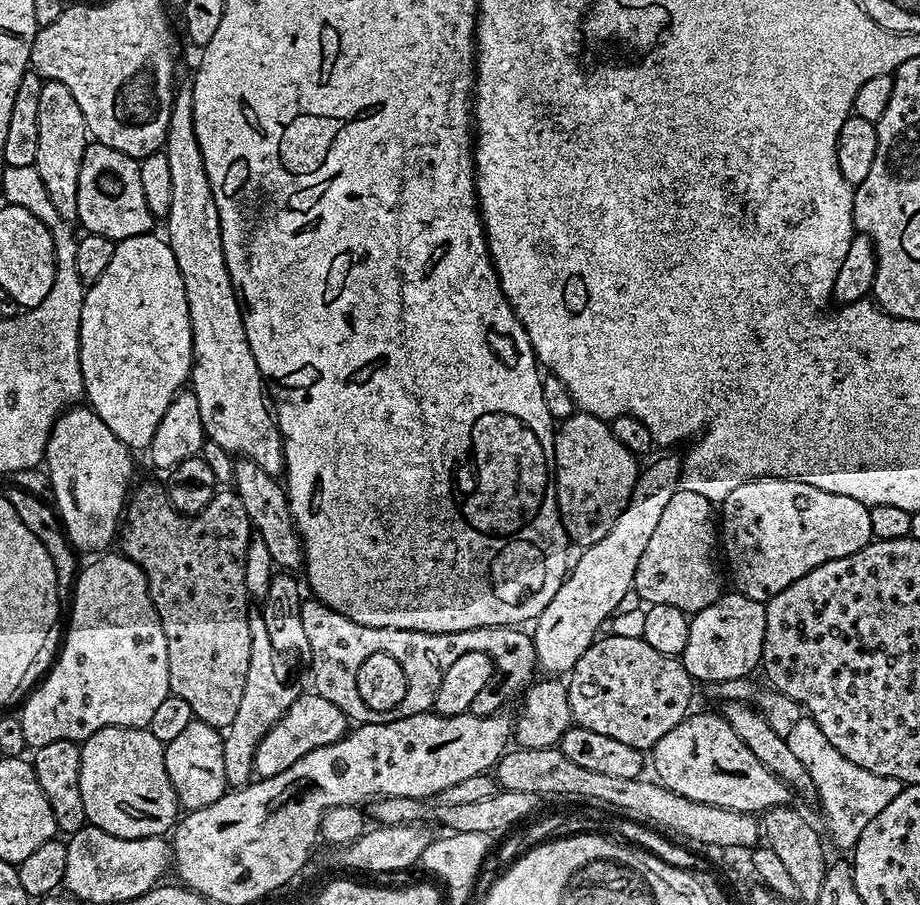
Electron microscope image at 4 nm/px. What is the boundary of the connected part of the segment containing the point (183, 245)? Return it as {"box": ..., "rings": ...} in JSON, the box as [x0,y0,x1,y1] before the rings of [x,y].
{"box":[162,86,284,477],"rings":[[[184,86],[176,93],[176,99],[172,101],[172,113],[170,114],[170,126],[168,127],[168,137],[164,139],[164,147],[162,149],[164,155],[170,164],[170,206],[166,223],[168,223],[168,232],[166,231],[166,239],[170,250],[174,250],[174,262],[178,262],[178,270],[182,274],[182,286],[186,286],[186,302],[190,310],[190,326],[192,327],[192,374],[190,377],[190,390],[198,398],[198,414],[202,418],[202,426],[204,427],[205,437],[209,441],[212,440],[224,452],[233,452],[233,457],[243,458],[254,462],[258,466],[262,466],[262,470],[266,470],[266,474],[279,477],[284,471],[284,444],[280,438],[280,427],[276,425],[276,417],[273,409],[270,407],[269,401],[266,399],[266,385],[260,376],[258,370],[258,362],[254,362],[254,354],[250,350],[250,342],[246,338],[246,330],[244,329],[244,313],[240,307],[240,301],[236,294],[236,287],[232,284],[230,278],[230,270],[226,266],[226,254],[222,250],[222,230],[220,229],[220,219],[218,218],[218,206],[214,202],[214,194],[210,186],[210,178],[206,178],[206,166],[202,158],[202,150],[198,146],[198,138],[194,130],[194,102],[192,101],[191,87]]]}

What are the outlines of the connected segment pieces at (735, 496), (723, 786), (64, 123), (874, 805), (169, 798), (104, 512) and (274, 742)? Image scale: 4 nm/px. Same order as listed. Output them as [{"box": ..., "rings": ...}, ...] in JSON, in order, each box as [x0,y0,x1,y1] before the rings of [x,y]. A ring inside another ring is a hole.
[{"box":[718,476,873,602],"rings":[[[763,476],[757,480],[751,480],[742,486],[738,486],[738,490],[730,493],[722,502],[721,508],[724,509],[719,509],[718,512],[718,544],[722,549],[722,560],[724,556],[725,562],[728,563],[728,572],[732,575],[731,587],[751,600],[761,602],[773,600],[782,590],[786,590],[786,586],[790,586],[794,582],[798,582],[798,578],[810,574],[810,570],[814,570],[834,558],[846,558],[850,554],[862,550],[873,541],[872,531],[870,530],[870,514],[868,513],[869,505],[858,502],[858,498],[846,498],[846,494],[830,494],[826,490],[818,490],[818,486],[810,486],[801,480],[787,480],[786,478],[774,478],[773,476]]]},{"box":[650,712,790,814],"rings":[[[700,712],[685,716],[682,722],[678,722],[678,726],[674,726],[674,730],[670,730],[670,734],[662,734],[662,738],[658,738],[658,742],[650,749],[650,768],[656,771],[655,779],[663,784],[665,788],[670,789],[674,794],[678,794],[682,798],[690,798],[694,802],[702,802],[703,804],[713,804],[714,806],[722,806],[726,810],[738,810],[739,812],[751,812],[753,814],[763,814],[768,809],[787,805],[789,803],[788,795],[790,789],[788,785],[783,784],[774,774],[770,774],[770,770],[766,770],[766,766],[762,766],[762,762],[758,762],[758,758],[754,758],[754,754],[750,750],[750,746],[746,746],[746,742],[742,742],[742,738],[738,738],[738,734],[734,734],[734,730],[726,721],[723,715],[712,712]]]},{"box":[35,80,90,222],"rings":[[[44,80],[42,94],[38,98],[38,158],[35,168],[54,210],[65,222],[76,220],[78,214],[78,174],[82,170],[82,158],[90,143],[90,133],[82,106],[74,99],[74,94],[62,86],[62,82]]]},{"box":[785,716,904,852],"rings":[[[809,716],[798,720],[785,740],[790,751],[801,760],[802,766],[810,774],[813,791],[820,800],[825,816],[824,824],[829,833],[825,830],[827,841],[845,852],[851,851],[870,820],[876,818],[901,793],[904,785],[896,778],[874,774],[843,757]]]},{"box":[80,728,181,838],"rings":[[[103,728],[80,744],[80,785],[87,823],[118,838],[150,838],[173,831],[181,815],[166,774],[164,745],[147,728]]]},{"box":[44,406,133,554],"rings":[[[72,406],[67,409],[57,420],[51,436],[48,438],[48,445],[44,451],[44,464],[52,484],[54,507],[59,515],[61,524],[64,525],[64,532],[68,541],[72,543],[77,553],[92,552],[100,554],[105,551],[108,543],[115,541],[118,536],[118,529],[124,515],[124,505],[128,503],[132,481],[132,456],[133,453],[122,441],[98,418],[91,407]]]},{"box":[252,690,349,778],"rings":[[[308,690],[305,696],[304,693],[297,695],[290,710],[286,710],[286,714],[282,714],[282,718],[278,718],[278,722],[264,735],[262,742],[258,742],[252,763],[255,775],[263,778],[282,774],[282,770],[294,766],[294,762],[310,754],[310,750],[318,750],[318,746],[330,746],[330,742],[341,740],[349,728],[348,717],[338,710],[338,706],[334,706],[334,702],[326,702],[326,698],[314,690]]]}]

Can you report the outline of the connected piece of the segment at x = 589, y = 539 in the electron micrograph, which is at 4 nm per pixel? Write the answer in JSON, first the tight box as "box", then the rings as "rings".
{"box":[556,411,638,546],"rings":[[[576,411],[570,419],[563,421],[556,432],[556,505],[560,511],[560,521],[568,539],[574,544],[585,546],[598,542],[610,534],[618,514],[627,506],[628,499],[636,485],[638,475],[637,457],[632,455],[618,438],[614,438],[611,427],[605,421],[591,416],[589,412]]]}

